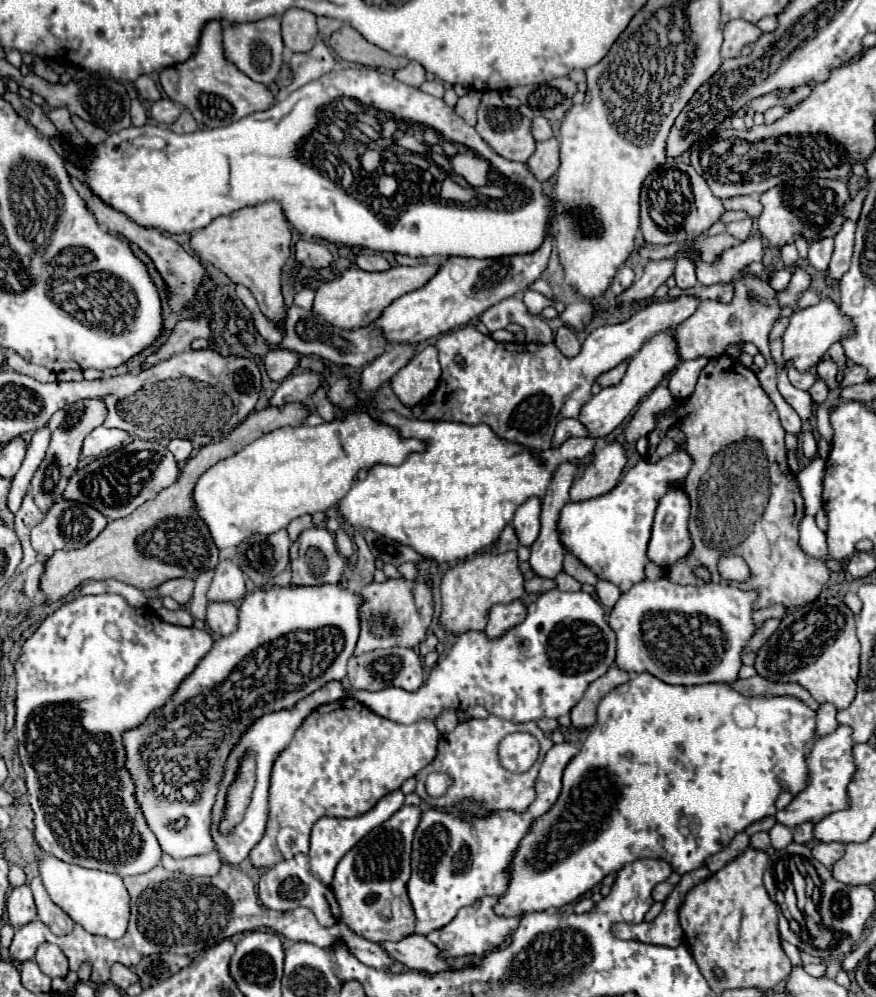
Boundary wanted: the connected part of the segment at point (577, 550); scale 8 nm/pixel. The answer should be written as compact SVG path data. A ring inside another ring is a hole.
M683 447L661 457L657 463L641 459L609 493L587 501L567 503L559 517L559 531L565 549L593 569L599 579L607 579L621 591L629 591L635 583L645 579L645 565L649 563L647 545L659 499L677 485L683 485L691 465L691 455Z

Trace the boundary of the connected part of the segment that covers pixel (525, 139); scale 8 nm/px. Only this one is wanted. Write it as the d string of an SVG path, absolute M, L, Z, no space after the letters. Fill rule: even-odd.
M485 91L481 105L479 105L479 121L477 121L477 133L493 147L493 151L509 161L525 163L527 157L535 151L535 139L531 135L531 121L523 117L517 109L509 109L501 103L497 91Z

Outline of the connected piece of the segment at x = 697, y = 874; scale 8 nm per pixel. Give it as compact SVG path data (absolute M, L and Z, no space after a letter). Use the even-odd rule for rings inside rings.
M699 867L691 873L685 873L673 893L667 897L663 911L653 921L643 921L639 925L631 923L615 923L611 925L613 935L617 939L635 939L641 943L665 945L665 947L679 947L685 941L685 933L679 925L679 907L685 901L685 895L713 873L707 867Z

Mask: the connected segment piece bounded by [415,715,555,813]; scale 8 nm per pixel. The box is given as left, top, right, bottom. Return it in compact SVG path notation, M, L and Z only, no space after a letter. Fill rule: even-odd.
M489 715L487 719L471 719L471 721L459 721L457 727L449 733L443 733L441 739L439 739L439 745L437 745L437 757L433 759L431 765L423 767L415 779L417 779L417 787L415 787L415 793L429 805L429 807L437 807L437 809L449 809L449 807L455 807L459 803L463 803L465 799L473 801L473 803L479 803L481 807L485 807L485 811L503 811L503 809L509 809L509 811L515 811L515 813L523 813L527 811L527 807L531 805L531 801L535 799L535 789L533 789L533 783L537 779L537 771L539 771L539 765L545 757L545 753L553 747L555 743L551 741L551 737L547 737L539 727L537 723L511 723L511 721L505 721L505 719L499 719L495 715ZM517 731L525 731L525 733L531 733L535 739L539 739L541 743L541 753L539 753L539 759L535 761L535 765L517 775L517 773L511 773L507 769L503 769L499 765L499 759L497 759L497 745L499 741L509 735L509 733L517 733ZM433 771L443 771L443 773L449 773L453 777L453 785L449 787L449 791L439 797L439 799L433 799L427 795L425 791L425 777Z

